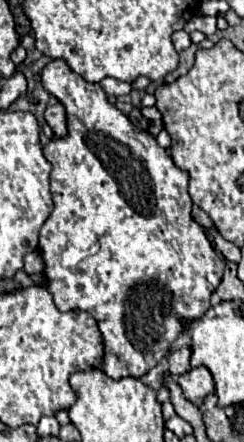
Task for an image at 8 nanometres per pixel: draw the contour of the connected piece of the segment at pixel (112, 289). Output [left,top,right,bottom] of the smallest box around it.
[39,58,225,380]

